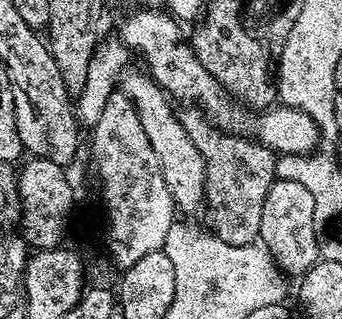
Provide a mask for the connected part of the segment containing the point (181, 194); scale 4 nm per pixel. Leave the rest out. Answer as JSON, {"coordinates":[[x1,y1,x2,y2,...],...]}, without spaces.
{"coordinates":[[128,71,124,75,121,81,122,95,131,99,137,116,141,118,141,126,153,145,153,154,157,154,157,162,161,162,161,174,165,174,165,186,169,186,169,194,173,194,176,209,180,213,202,213,205,208,205,162,201,158,201,150,193,146,193,138,189,138,185,126,181,126,179,112,167,91,146,71,135,71]]}

